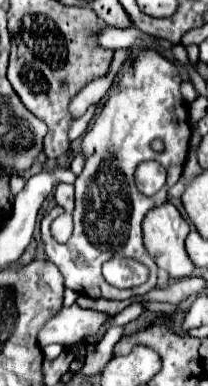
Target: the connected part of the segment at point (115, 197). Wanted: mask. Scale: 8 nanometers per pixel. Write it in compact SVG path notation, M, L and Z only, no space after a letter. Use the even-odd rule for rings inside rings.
M141 47L131 59L125 61L121 71L117 73L115 85L109 89L107 101L99 109L93 127L83 135L81 153L85 157L85 169L75 181L75 229L71 239L65 245L59 245L49 233L51 221L63 213L59 205L55 205L49 211L47 221L41 221L45 259L57 265L65 279L65 287L93 299L111 301L123 301L135 295L145 295L157 287L157 265L143 243L141 221L149 209L159 207L167 201L167 191L179 181L183 165L187 161L191 123L187 111L189 107L183 95L179 93L179 85L179 67L149 47ZM153 139L163 139L163 153L151 151ZM143 161L157 161L167 169L167 187L163 187L153 197L143 195L135 187L135 169ZM113 255L133 257L145 263L149 267L149 281L133 289L117 289L105 283L101 275L101 265L105 263L105 259Z

